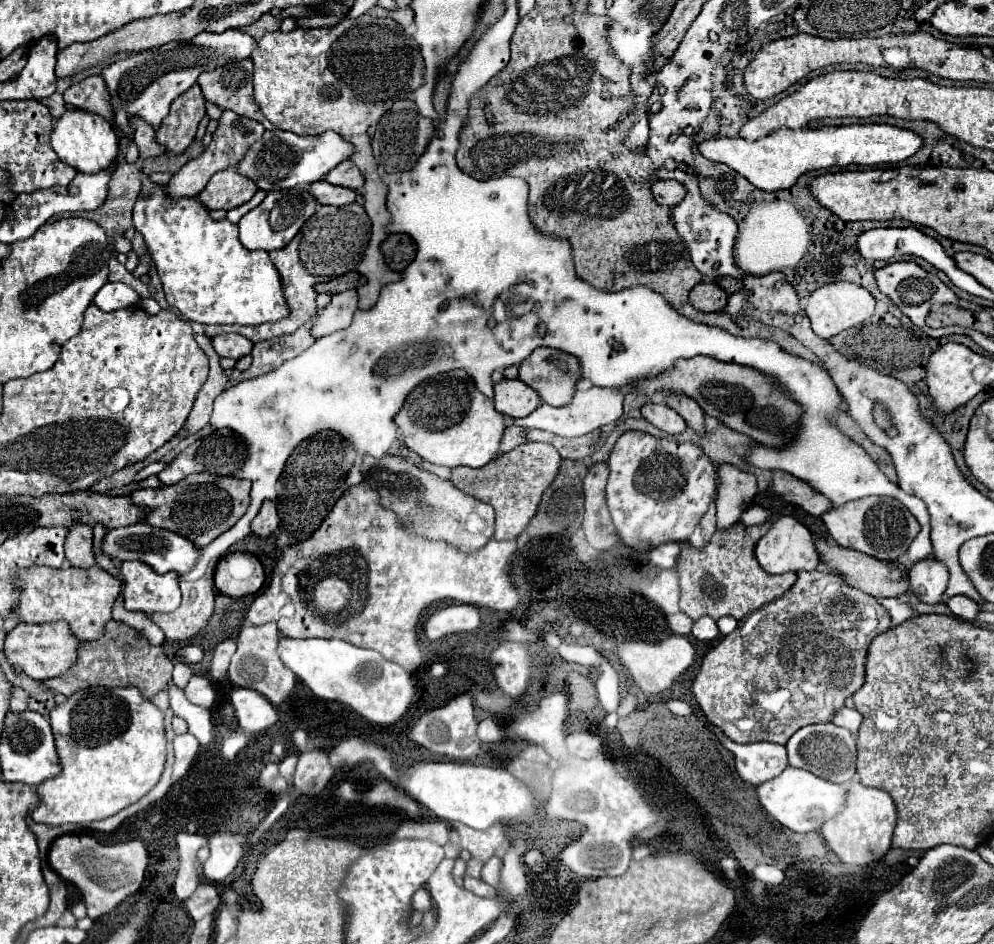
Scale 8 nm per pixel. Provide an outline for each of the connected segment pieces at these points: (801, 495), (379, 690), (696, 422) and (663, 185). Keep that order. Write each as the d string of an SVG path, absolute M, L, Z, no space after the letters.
M772 471L772 491L788 503L800 505L806 513L814 517L832 509L832 503L828 503L828 499L824 499L822 495L816 495L812 487L808 487L806 483L800 483L798 479L792 479L792 475L784 471Z
M286 639L278 643L280 661L322 699L340 701L378 725L396 723L414 699L410 673L380 657L372 649L362 649L340 639Z
M664 395L664 403L680 413L680 417L692 427L700 437L704 435L704 411L698 407L696 401L684 399L682 395Z
M672 179L654 181L650 189L652 189L652 195L654 195L656 203L660 203L660 205L674 207L676 203L680 203L680 199L684 199L684 187L680 187L680 183L676 183Z

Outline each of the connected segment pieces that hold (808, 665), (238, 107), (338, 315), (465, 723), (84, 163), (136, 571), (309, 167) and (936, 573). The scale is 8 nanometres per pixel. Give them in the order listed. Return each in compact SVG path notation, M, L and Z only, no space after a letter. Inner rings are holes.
M800 571L796 575L796 583L782 597L756 613L758 619L754 627L746 631L746 643L740 629L746 627L748 621L752 623L750 617L754 615L740 621L740 627L734 633L726 635L706 653L692 683L692 695L706 719L718 725L736 743L772 741L786 745L796 729L810 723L832 721L832 715L844 707L846 697L854 695L864 685L864 663L872 639L890 629L890 615L882 605L874 597L848 587L840 575L818 571Z
M252 59L234 61L216 67L214 71L204 71L198 77L198 85L208 101L220 105L222 109L230 109L238 115L254 119L262 123L264 129L274 129L272 123L260 115L260 109L256 109L252 99L252 67Z
M344 291L338 295L332 295L332 301L318 311L314 323L312 323L312 335L324 337L334 331L346 329L352 323L352 315L358 309L358 293L356 291Z
M462 693L458 697L454 697L452 701L448 701L442 707L430 709L426 711L412 729L408 729L408 737L412 741L416 741L418 745L426 747L428 751L436 753L436 755L446 755L452 761L464 761L470 757L476 757L480 753L480 741L476 735L476 717L474 717L474 705L472 705L472 697L468 693Z
M68 107L60 115L60 119L54 123L50 145L60 161L84 173L102 171L104 167L108 167L108 163L112 163L112 159L116 159L116 131L112 131L112 125L104 117L84 109Z
M122 563L124 607L142 613L170 613L180 605L178 573L156 573L144 563Z
M274 129L264 131L262 139L250 145L242 161L236 165L236 171L252 179L260 191L282 191L320 181L338 163L348 159L350 153L352 145L344 143L344 139L340 139L340 135L336 135L334 131L326 131L318 137L300 137L292 131Z
M924 559L910 569L908 579L910 591L922 603L940 603L948 583L948 571L938 559Z

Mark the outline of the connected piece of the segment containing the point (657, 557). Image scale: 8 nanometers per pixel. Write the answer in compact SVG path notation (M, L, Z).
M664 543L660 547L654 547L648 555L650 555L650 561L656 565L656 567L662 567L662 569L670 569L676 565L676 557L680 553L680 545L678 543Z

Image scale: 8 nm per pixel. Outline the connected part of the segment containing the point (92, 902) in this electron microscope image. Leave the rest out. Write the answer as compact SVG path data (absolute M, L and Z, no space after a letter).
M76 833L58 837L50 847L48 861L60 877L72 881L82 891L84 903L88 907L88 917L98 919L140 889L148 867L148 851L144 843L136 839L116 845L102 845L90 835Z

